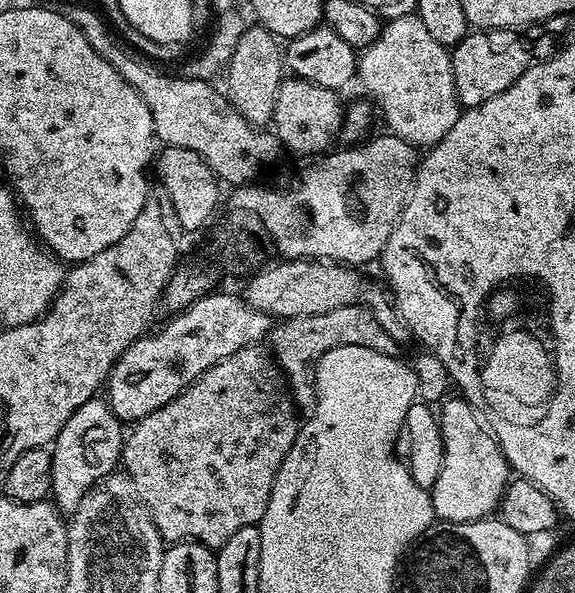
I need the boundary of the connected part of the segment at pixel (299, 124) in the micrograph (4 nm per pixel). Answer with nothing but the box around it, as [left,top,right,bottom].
[271,75,345,154]

